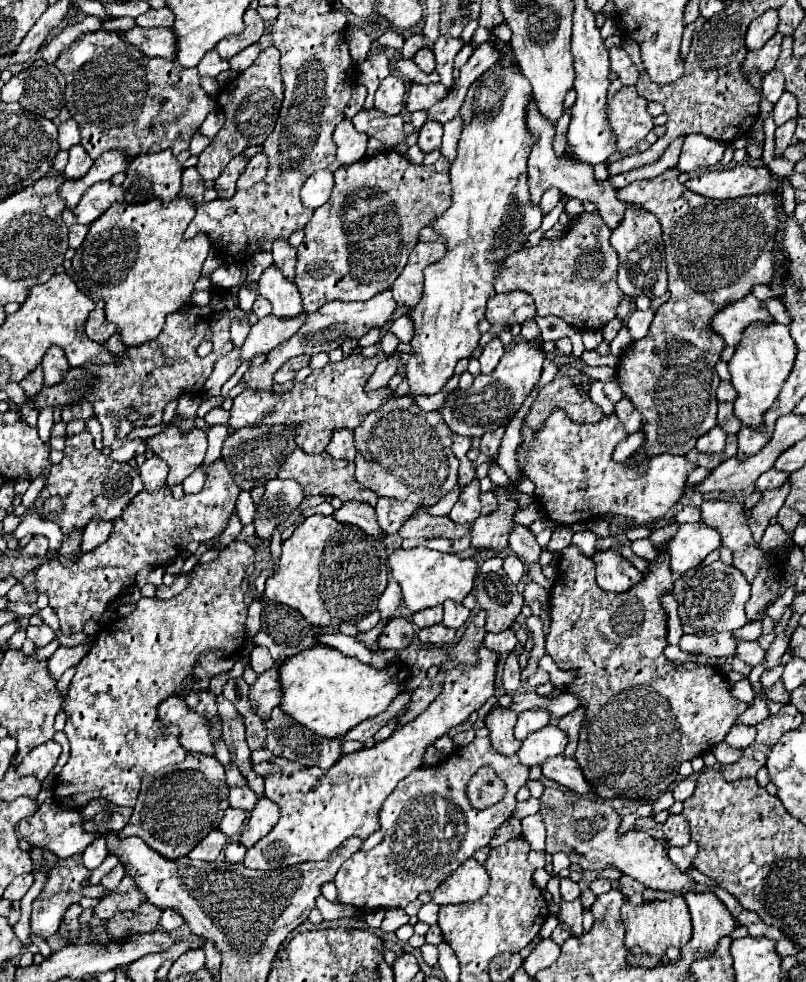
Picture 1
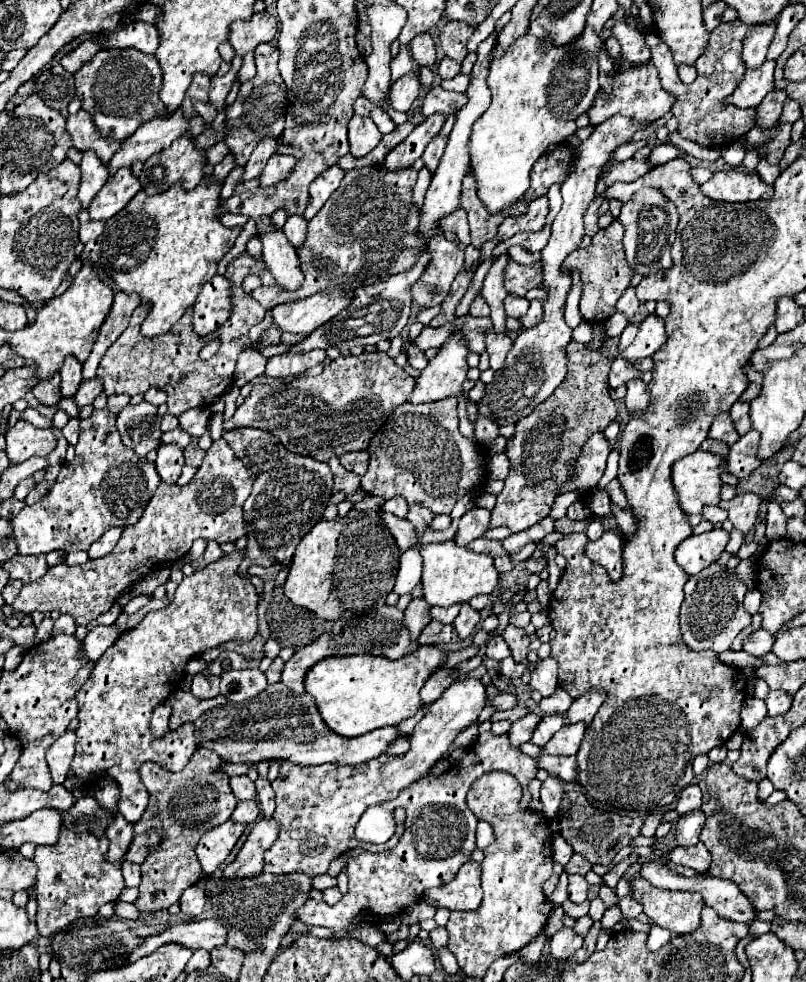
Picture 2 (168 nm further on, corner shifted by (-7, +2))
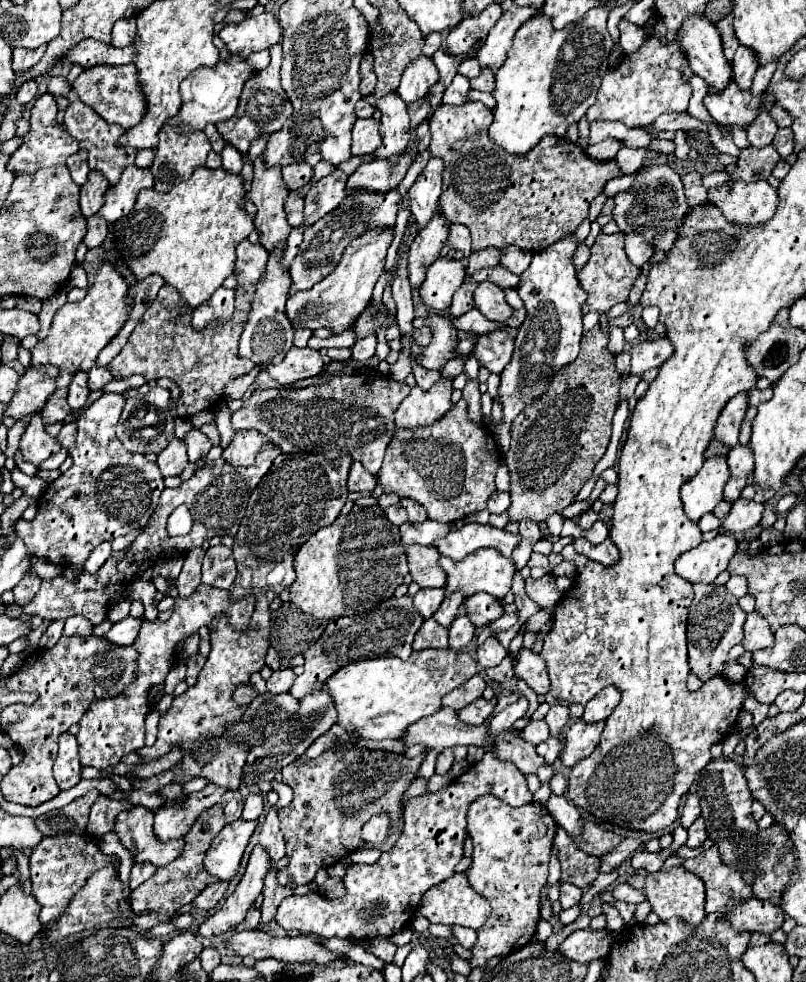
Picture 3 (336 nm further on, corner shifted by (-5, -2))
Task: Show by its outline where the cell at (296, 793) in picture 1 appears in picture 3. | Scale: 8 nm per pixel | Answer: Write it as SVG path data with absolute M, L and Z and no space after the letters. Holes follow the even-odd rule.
M357 748L343 756L335 756L331 750L325 750L309 764L289 764L283 768L283 782L293 788L293 800L289 806L279 810L281 832L289 858L289 864L277 872L279 884L283 888L309 884L317 870L329 868L353 850L363 848L365 842L359 838L361 826L377 812L387 812L393 822L391 834L385 840L385 852L389 852L403 832L403 794L417 776L423 760L425 752L415 758L389 756L389 752L383 752L377 758L375 750L361 752Z

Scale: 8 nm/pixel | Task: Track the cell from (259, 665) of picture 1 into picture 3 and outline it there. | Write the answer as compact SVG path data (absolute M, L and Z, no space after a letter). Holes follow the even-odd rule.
M287 668L287 670L275 670L275 672L271 674L271 678L267 680L267 690L273 692L273 694L289 692L293 680L295 680L295 674L293 674L291 668Z

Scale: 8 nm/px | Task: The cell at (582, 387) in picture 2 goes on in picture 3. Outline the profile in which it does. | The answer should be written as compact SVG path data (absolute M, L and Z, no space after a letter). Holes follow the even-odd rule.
M595 326L591 332L585 332L583 338L581 338L581 352L577 356L577 360L573 360L567 368L563 368L563 372L559 372L559 376L555 376L555 384L551 384L551 388L547 388L547 392L535 400L535 404L531 404L531 408L525 408L515 420L513 420L513 426L511 426L511 446L505 454L505 462L509 466L509 472L511 472L511 506L507 510L509 514L509 522L521 522L521 520L533 520L533 522L545 522L551 514L555 512L561 512L563 508L567 508L573 498L577 496L577 492L581 490L581 486L589 480L591 476L591 470L595 466L595 462L601 460L601 456L605 454L607 450L607 444L609 444L609 438L611 438L611 420L613 420L613 414L617 410L617 394L619 394L619 384L621 384L621 376L615 372L615 356L607 350L607 334L601 332L599 326Z

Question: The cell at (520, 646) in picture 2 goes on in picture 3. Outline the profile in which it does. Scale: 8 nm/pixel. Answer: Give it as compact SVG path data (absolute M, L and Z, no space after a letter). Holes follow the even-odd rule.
M521 648L517 654L511 656L515 666L515 676L525 680L537 694L549 692L549 676L547 676L547 664L541 658L541 654Z

